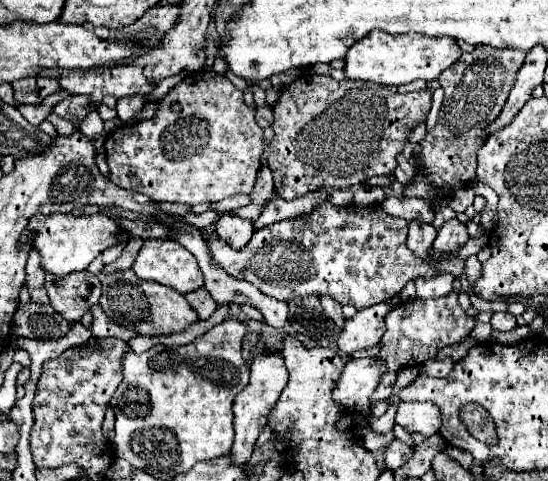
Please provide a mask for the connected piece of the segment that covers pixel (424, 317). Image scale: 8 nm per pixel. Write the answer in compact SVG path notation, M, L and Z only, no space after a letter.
M455 293L439 299L415 299L399 303L391 313L387 313L385 323L387 331L381 337L381 351L377 355L381 361L385 361L385 373L399 371L403 367L415 367L427 359L433 359L439 349L459 343L475 327L475 319L459 307Z

